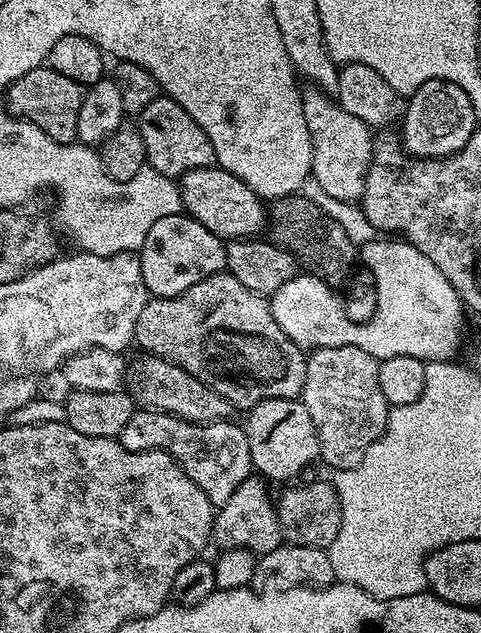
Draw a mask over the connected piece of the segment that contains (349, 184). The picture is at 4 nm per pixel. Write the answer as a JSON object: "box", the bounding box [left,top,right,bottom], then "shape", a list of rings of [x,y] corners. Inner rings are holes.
{"box":[302,86,373,200],"shape":[[[315,86],[302,93],[305,122],[311,139],[311,176],[313,184],[331,200],[355,200],[363,195],[365,178],[371,165],[373,132],[361,118],[353,118],[330,95]]]}

